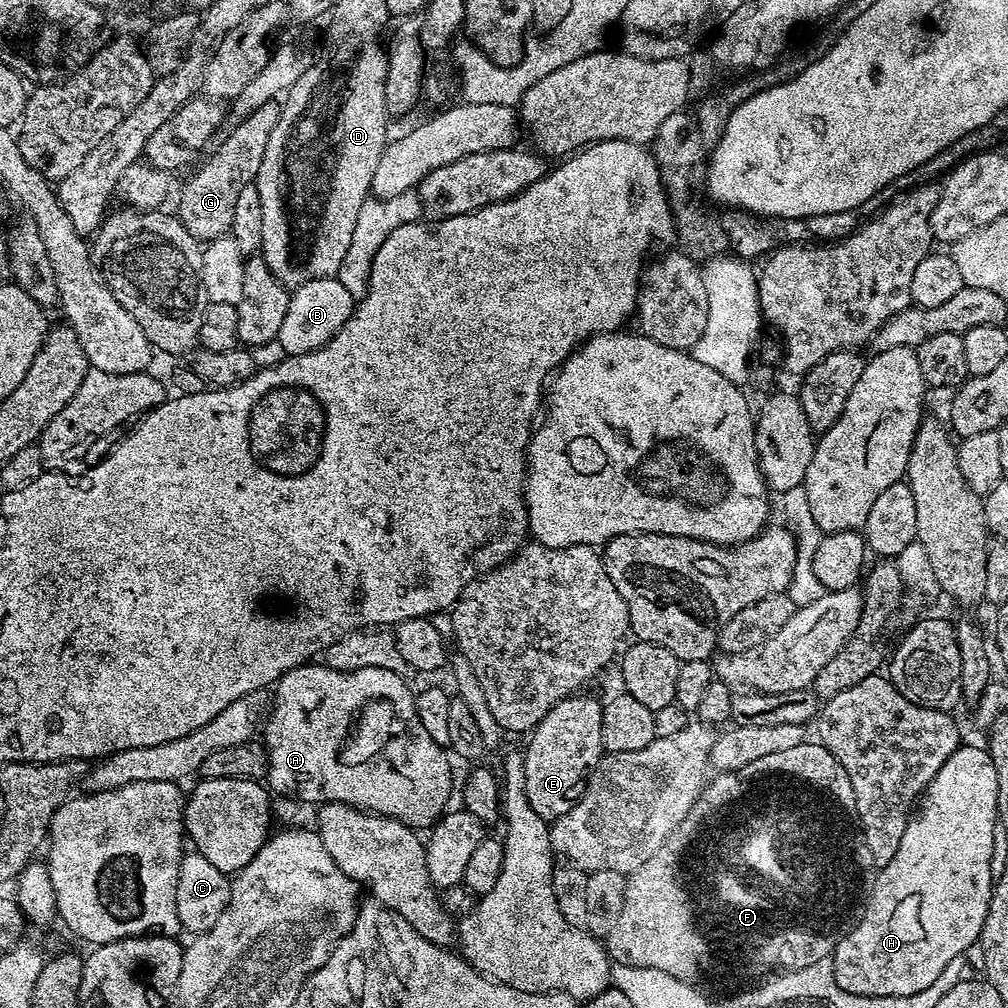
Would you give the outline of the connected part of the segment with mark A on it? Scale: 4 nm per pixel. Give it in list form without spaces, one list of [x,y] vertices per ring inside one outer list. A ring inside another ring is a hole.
[[[309,662],[300,664],[294,670],[290,670],[281,676],[274,685],[274,691],[270,696],[270,707],[266,713],[266,719],[262,724],[262,743],[268,751],[268,770],[266,784],[277,797],[293,796],[304,804],[319,806],[321,804],[348,804],[352,808],[359,808],[369,814],[389,816],[395,820],[401,820],[413,830],[427,829],[436,823],[444,815],[449,807],[448,795],[452,792],[452,764],[448,761],[449,753],[422,727],[416,709],[416,697],[413,689],[408,689],[409,681],[403,676],[394,674],[394,670],[382,670],[378,666],[366,666],[358,670],[343,672],[334,670],[323,662]]]

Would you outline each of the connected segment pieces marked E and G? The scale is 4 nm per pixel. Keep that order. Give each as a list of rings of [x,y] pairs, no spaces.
[[[573,694],[565,700],[559,700],[542,718],[542,722],[532,729],[527,737],[528,748],[523,749],[524,769],[526,770],[526,798],[530,798],[530,807],[543,820],[555,822],[579,802],[584,793],[588,777],[598,766],[601,756],[605,755],[602,742],[602,704],[592,696]]]
[[[276,102],[258,106],[258,110],[231,129],[233,132],[217,146],[216,153],[185,182],[180,192],[178,215],[195,240],[207,242],[231,229],[238,194],[255,181],[258,166],[262,166],[262,154],[266,154],[266,142],[270,142],[270,130],[274,130],[280,110],[281,105]]]

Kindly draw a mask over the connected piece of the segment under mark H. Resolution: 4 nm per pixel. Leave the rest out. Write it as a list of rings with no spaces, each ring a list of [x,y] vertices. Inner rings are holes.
[[[961,746],[946,758],[942,770],[934,774],[924,789],[894,858],[875,873],[860,919],[830,953],[834,978],[842,990],[859,996],[918,994],[918,990],[926,990],[934,983],[952,959],[964,956],[969,946],[979,941],[994,883],[992,855],[996,852],[998,833],[997,802],[998,770],[994,770],[987,747]]]

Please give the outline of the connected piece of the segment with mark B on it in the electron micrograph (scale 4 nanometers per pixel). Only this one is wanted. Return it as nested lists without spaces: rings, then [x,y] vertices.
[[[327,276],[314,282],[306,282],[290,295],[290,306],[282,322],[279,334],[280,351],[284,356],[310,354],[330,342],[338,330],[352,317],[354,298],[338,278]]]

